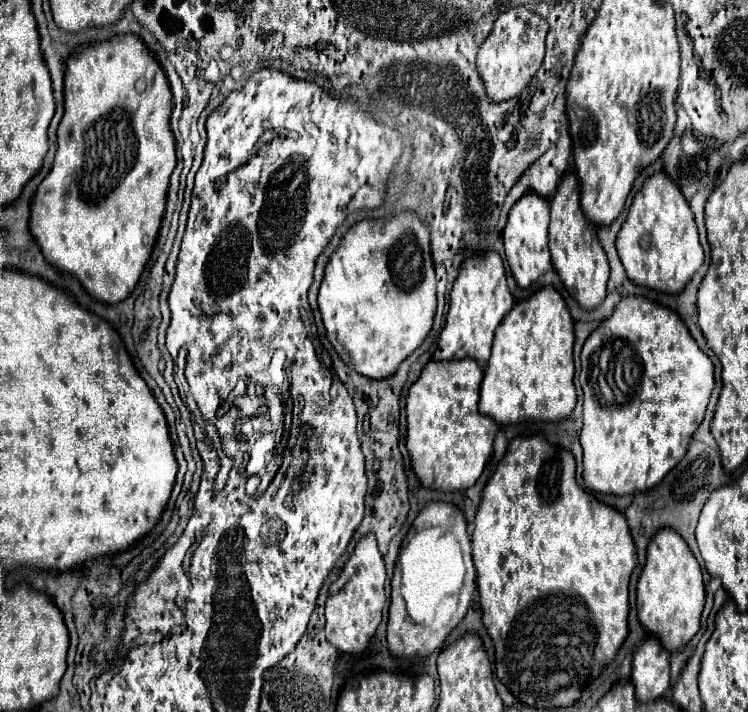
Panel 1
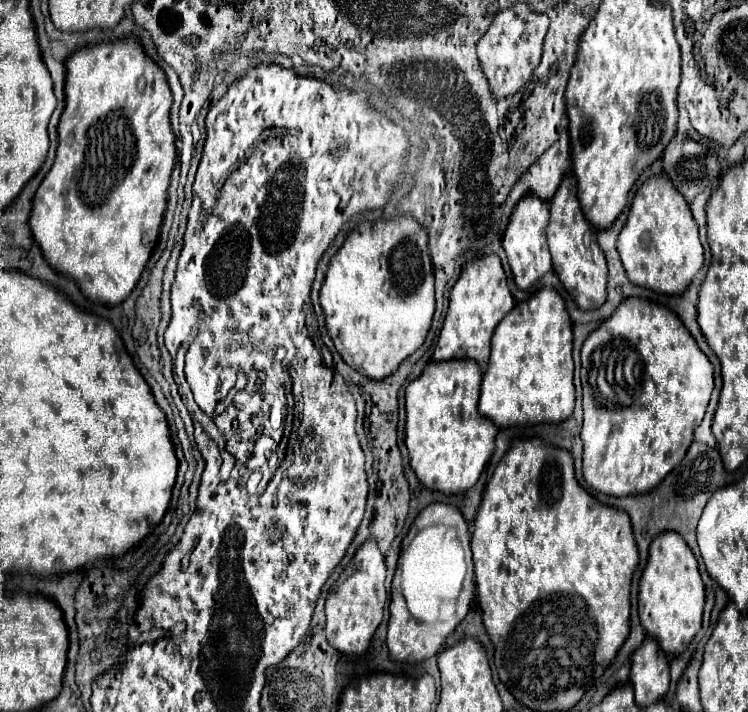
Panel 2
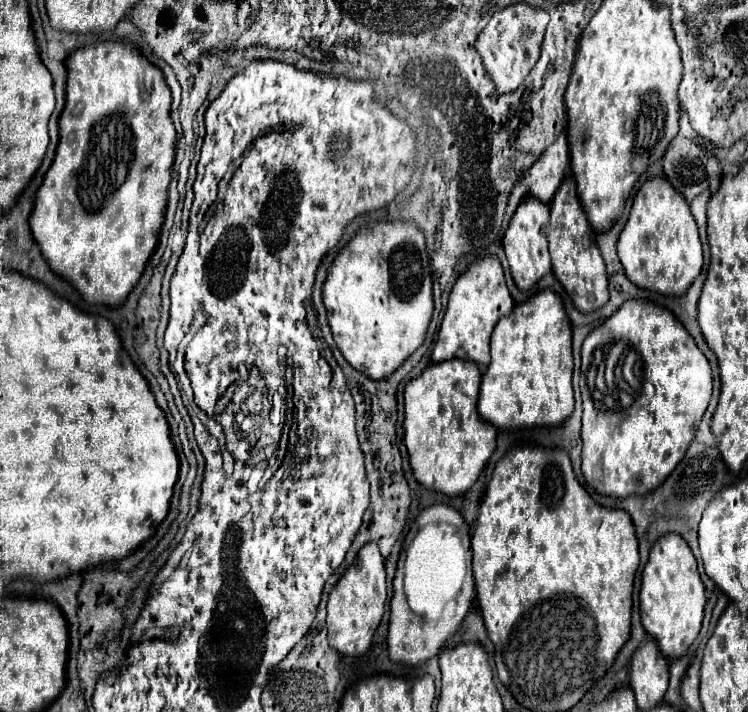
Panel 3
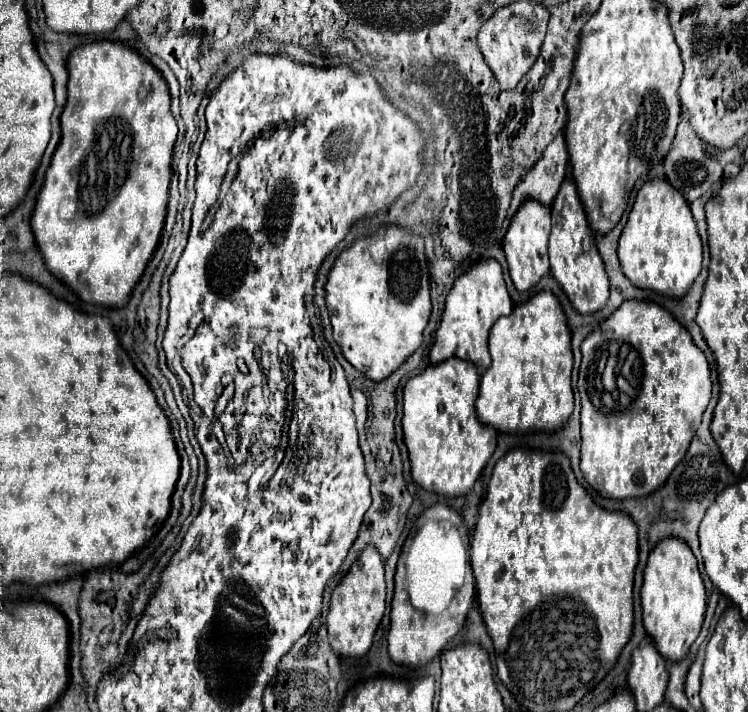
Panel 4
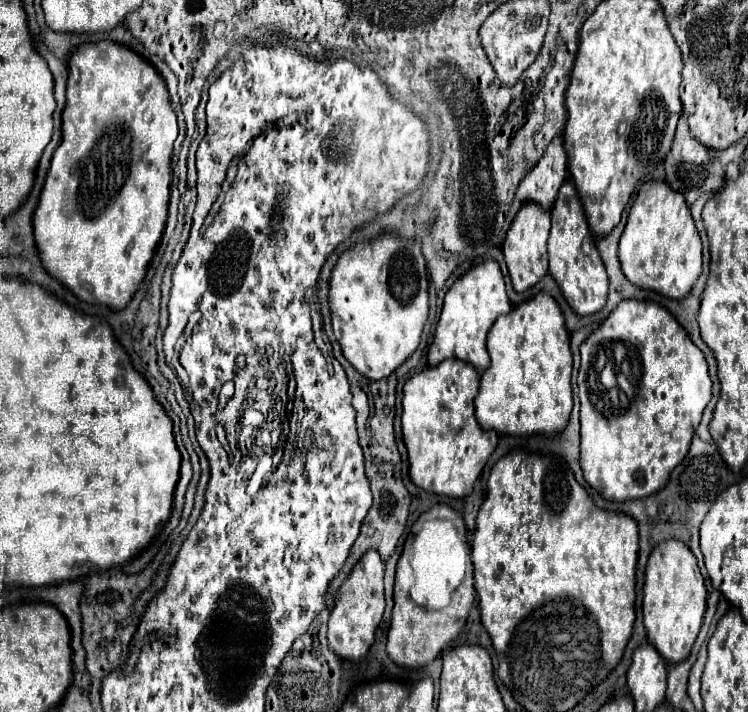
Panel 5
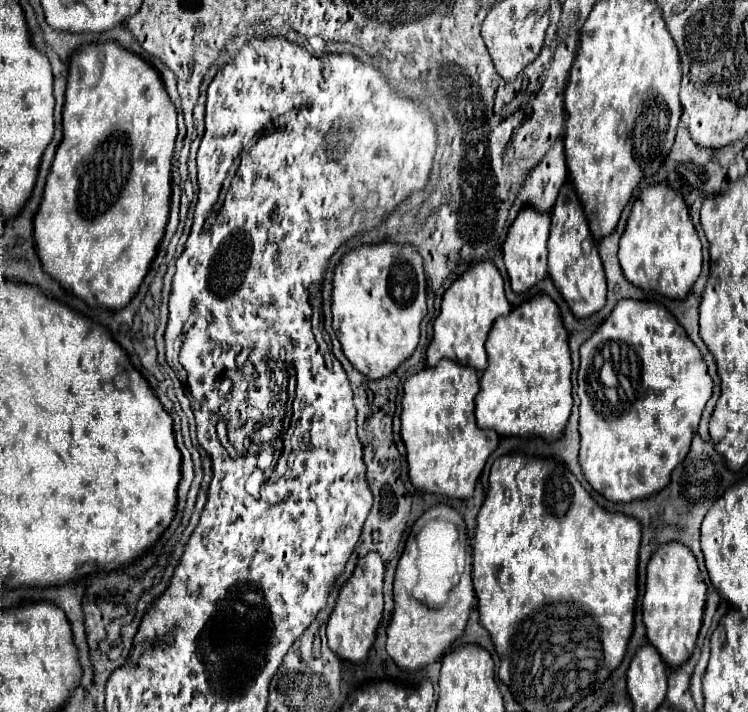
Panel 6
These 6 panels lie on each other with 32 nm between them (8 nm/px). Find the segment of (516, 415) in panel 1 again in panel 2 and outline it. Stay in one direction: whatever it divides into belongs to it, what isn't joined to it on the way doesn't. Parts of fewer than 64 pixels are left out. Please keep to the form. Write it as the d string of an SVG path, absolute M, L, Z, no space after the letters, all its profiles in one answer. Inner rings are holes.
M542 288L502 318L492 336L492 356L480 388L478 412L496 426L562 422L576 402L572 364L572 320L554 288Z

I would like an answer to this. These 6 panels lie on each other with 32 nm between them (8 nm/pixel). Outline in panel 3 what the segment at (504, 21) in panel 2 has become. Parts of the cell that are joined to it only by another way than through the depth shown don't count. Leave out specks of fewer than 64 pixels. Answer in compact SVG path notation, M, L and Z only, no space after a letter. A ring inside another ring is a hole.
M526 2L512 4L492 16L488 26L476 40L476 50L484 62L490 80L496 86L496 94L502 96L514 92L530 74L530 70L536 66L546 26L548 26L548 12L534 10Z

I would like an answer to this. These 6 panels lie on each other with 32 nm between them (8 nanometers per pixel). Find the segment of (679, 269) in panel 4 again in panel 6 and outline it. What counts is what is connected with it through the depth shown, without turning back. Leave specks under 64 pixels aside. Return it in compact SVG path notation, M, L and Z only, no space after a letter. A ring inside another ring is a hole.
M652 184L642 188L626 222L618 250L624 276L644 290L682 300L692 290L702 270L702 244L692 224L688 206L668 184Z

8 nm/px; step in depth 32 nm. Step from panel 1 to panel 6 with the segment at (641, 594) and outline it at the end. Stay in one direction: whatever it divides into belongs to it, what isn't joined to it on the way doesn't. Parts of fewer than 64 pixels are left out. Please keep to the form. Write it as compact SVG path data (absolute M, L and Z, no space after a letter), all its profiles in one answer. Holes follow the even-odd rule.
M666 542L658 546L646 568L644 590L642 612L646 636L668 666L680 666L694 650L706 606L706 584L692 552L678 542Z

